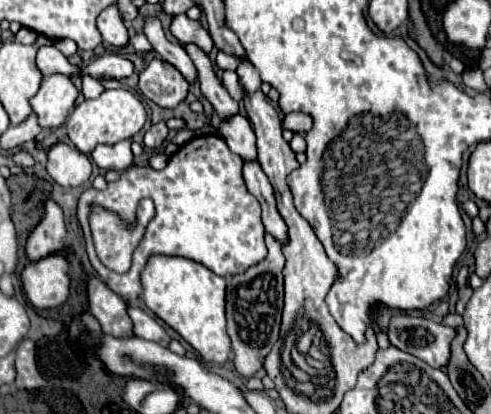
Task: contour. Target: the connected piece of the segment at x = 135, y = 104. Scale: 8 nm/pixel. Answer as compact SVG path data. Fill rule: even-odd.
M120 88L120 90L104 90L98 98L84 100L82 104L78 104L68 118L66 128L72 144L80 152L92 154L92 150L98 144L116 144L120 140L132 138L142 130L144 122L146 122L146 110L142 102L132 92Z

